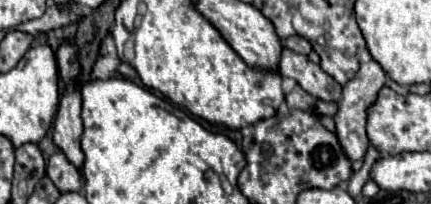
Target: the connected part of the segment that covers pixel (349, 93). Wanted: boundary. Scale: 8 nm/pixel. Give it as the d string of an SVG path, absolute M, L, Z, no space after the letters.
M369 60L369 62L363 62L359 72L355 74L353 80L349 80L345 86L343 86L343 98L339 102L339 110L335 114L335 124L337 124L337 138L345 150L345 154L349 156L349 160L361 160L369 148L369 140L367 140L367 134L365 134L365 120L367 120L367 108L371 106L371 102L375 100L377 92L383 88L387 76L383 72L383 68L375 62L375 60Z

